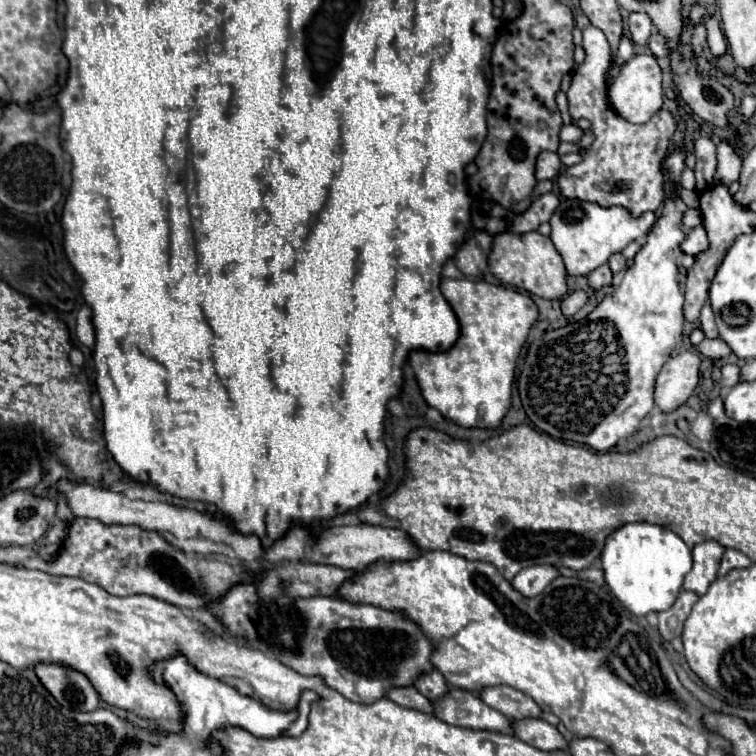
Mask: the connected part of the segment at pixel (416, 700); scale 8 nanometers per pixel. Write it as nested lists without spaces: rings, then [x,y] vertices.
[[[413,686],[389,688],[387,698],[397,702],[399,706],[405,706],[405,708],[415,708],[415,710],[421,710],[421,712],[433,712],[431,702],[425,696],[421,696]]]

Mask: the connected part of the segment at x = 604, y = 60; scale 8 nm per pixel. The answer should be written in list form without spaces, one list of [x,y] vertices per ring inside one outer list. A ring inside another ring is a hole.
[[[587,26],[583,30],[583,48],[585,48],[585,62],[579,66],[577,74],[573,76],[573,82],[567,90],[567,98],[569,98],[569,114],[571,118],[585,118],[591,122],[591,132],[593,132],[593,144],[585,150],[581,162],[569,166],[565,172],[559,174],[557,178],[557,186],[559,186],[559,192],[561,196],[565,198],[577,198],[577,200],[585,200],[585,202],[593,202],[593,204],[599,204],[603,208],[613,208],[613,206],[621,206],[625,210],[629,210],[631,216],[641,216],[643,212],[649,212],[649,210],[657,210],[663,202],[665,202],[665,180],[663,180],[663,160],[667,156],[667,148],[669,148],[669,140],[671,140],[671,134],[675,132],[675,118],[669,110],[659,110],[649,122],[645,124],[631,124],[623,118],[619,118],[609,102],[607,102],[607,84],[605,84],[605,76],[607,76],[607,70],[609,70],[609,64],[611,64],[611,50],[609,50],[609,44],[603,36],[603,32],[595,26]],[[605,164],[629,164],[629,188],[625,186],[625,182],[619,182],[623,184],[623,188],[615,186],[613,182],[607,182],[605,180]]]

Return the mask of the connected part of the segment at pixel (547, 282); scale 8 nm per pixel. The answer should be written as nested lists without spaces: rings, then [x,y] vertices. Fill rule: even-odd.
[[[537,230],[527,232],[527,234],[519,234],[519,232],[495,234],[487,264],[489,264],[491,274],[503,284],[511,284],[515,288],[527,290],[547,300],[555,300],[567,294],[567,284],[565,284],[567,272],[563,266],[563,258],[553,246],[551,238],[539,234]]]

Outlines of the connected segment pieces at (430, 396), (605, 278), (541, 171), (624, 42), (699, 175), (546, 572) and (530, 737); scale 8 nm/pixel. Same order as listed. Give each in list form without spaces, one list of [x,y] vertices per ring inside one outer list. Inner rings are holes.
[[[443,278],[441,292],[453,306],[461,336],[447,352],[413,350],[409,354],[421,394],[429,406],[459,426],[497,428],[511,406],[515,362],[531,324],[537,320],[537,306],[513,288],[471,278]]]
[[[605,264],[605,266],[601,266],[601,268],[597,268],[593,274],[589,274],[589,284],[591,284],[591,288],[601,288],[601,286],[607,286],[607,284],[611,284],[611,270],[609,270],[609,266]]]
[[[541,152],[537,156],[537,164],[535,164],[535,176],[537,180],[555,180],[557,174],[561,170],[561,162],[559,156],[553,152]]]
[[[623,36],[623,38],[621,38],[621,44],[619,44],[619,50],[617,50],[617,58],[619,58],[617,62],[619,62],[619,64],[625,64],[633,54],[635,54],[633,42],[631,42],[627,36]]]
[[[698,138],[694,142],[694,153],[695,158],[697,158],[697,162],[695,162],[697,190],[703,190],[715,178],[715,168],[717,168],[716,145],[707,138]]]
[[[537,564],[537,566],[531,566],[531,568],[523,568],[523,572],[519,572],[511,580],[511,584],[523,596],[537,596],[557,576],[559,576],[559,572],[557,572],[555,566],[551,566],[551,564]]]
[[[521,718],[521,720],[511,720],[511,728],[513,734],[539,748],[539,750],[567,750],[567,740],[559,734],[559,730],[551,724],[547,724],[545,720],[539,718]]]

